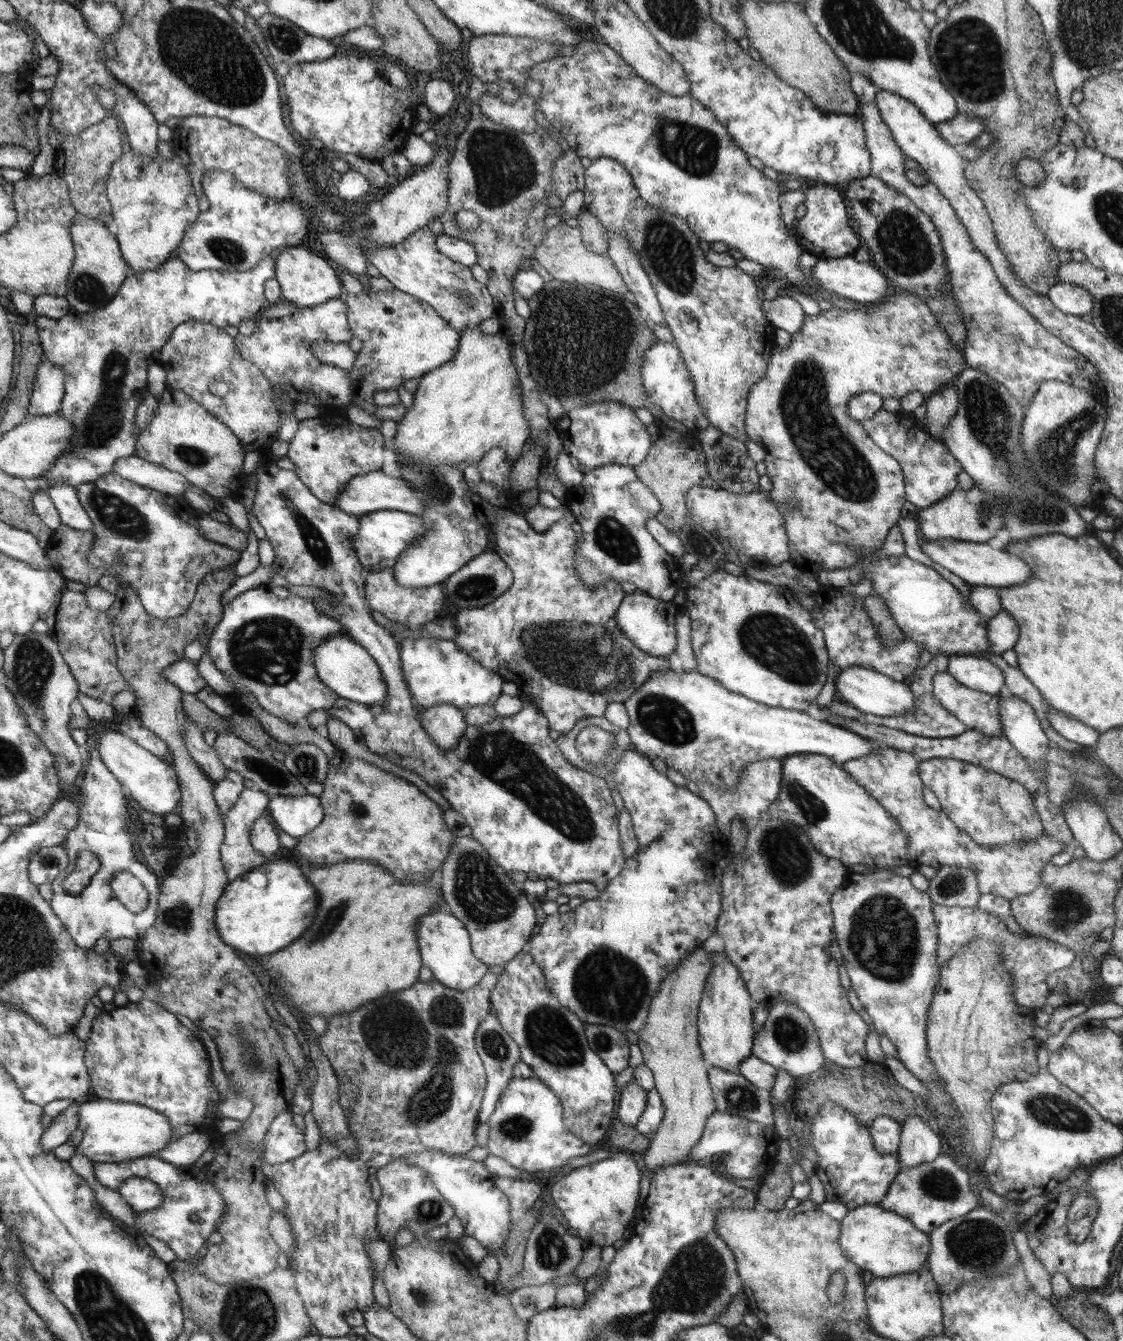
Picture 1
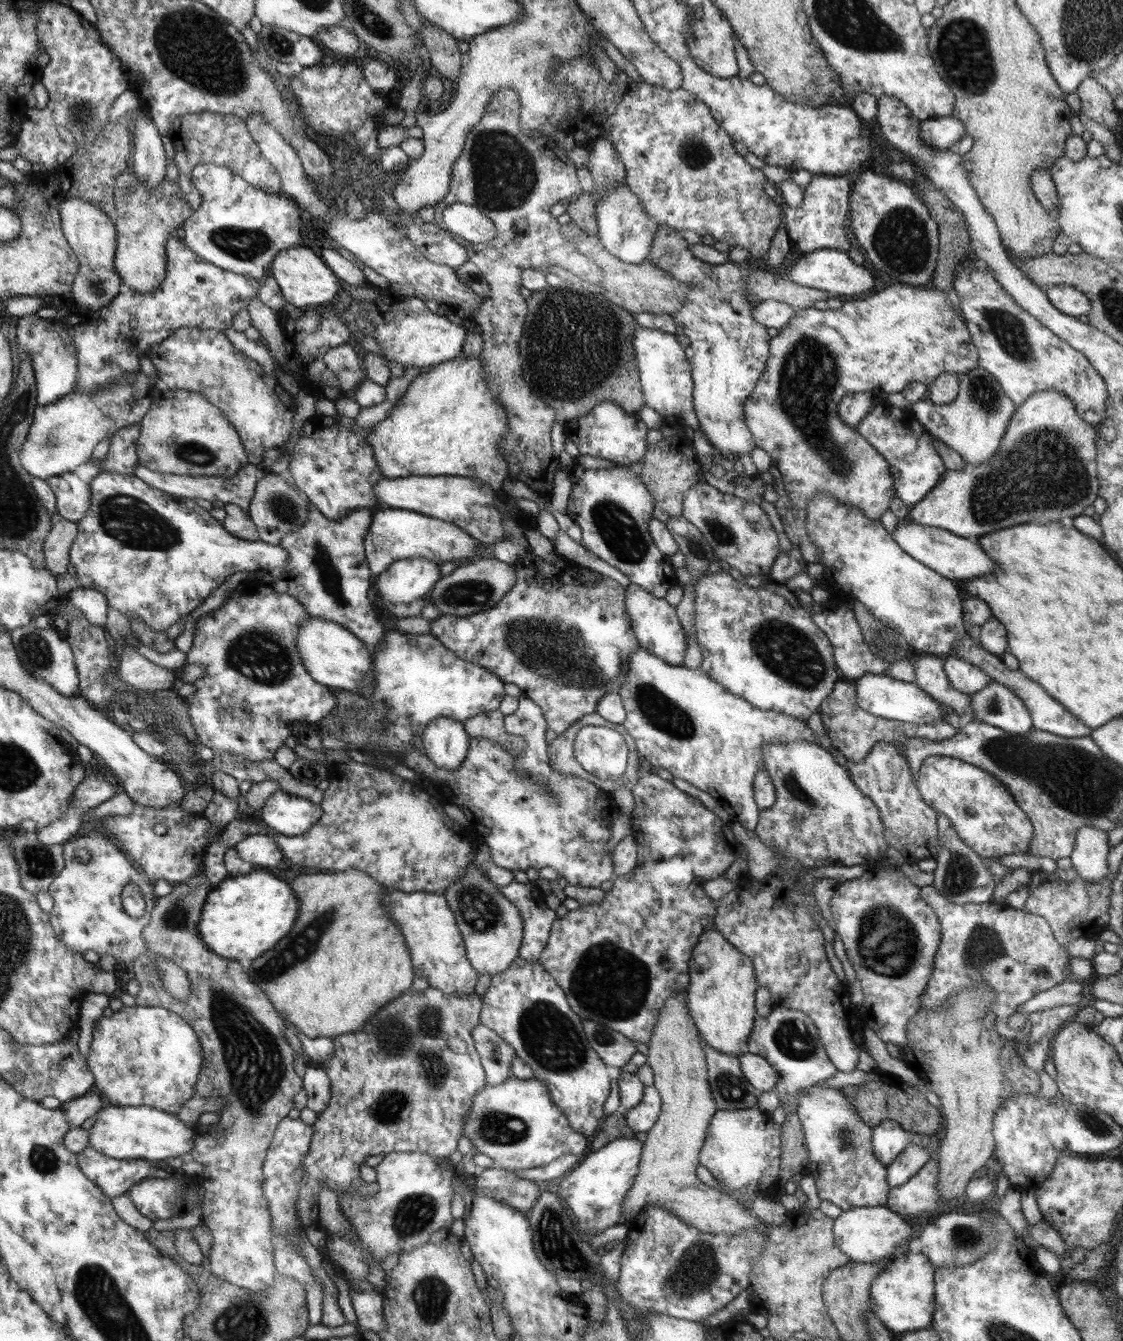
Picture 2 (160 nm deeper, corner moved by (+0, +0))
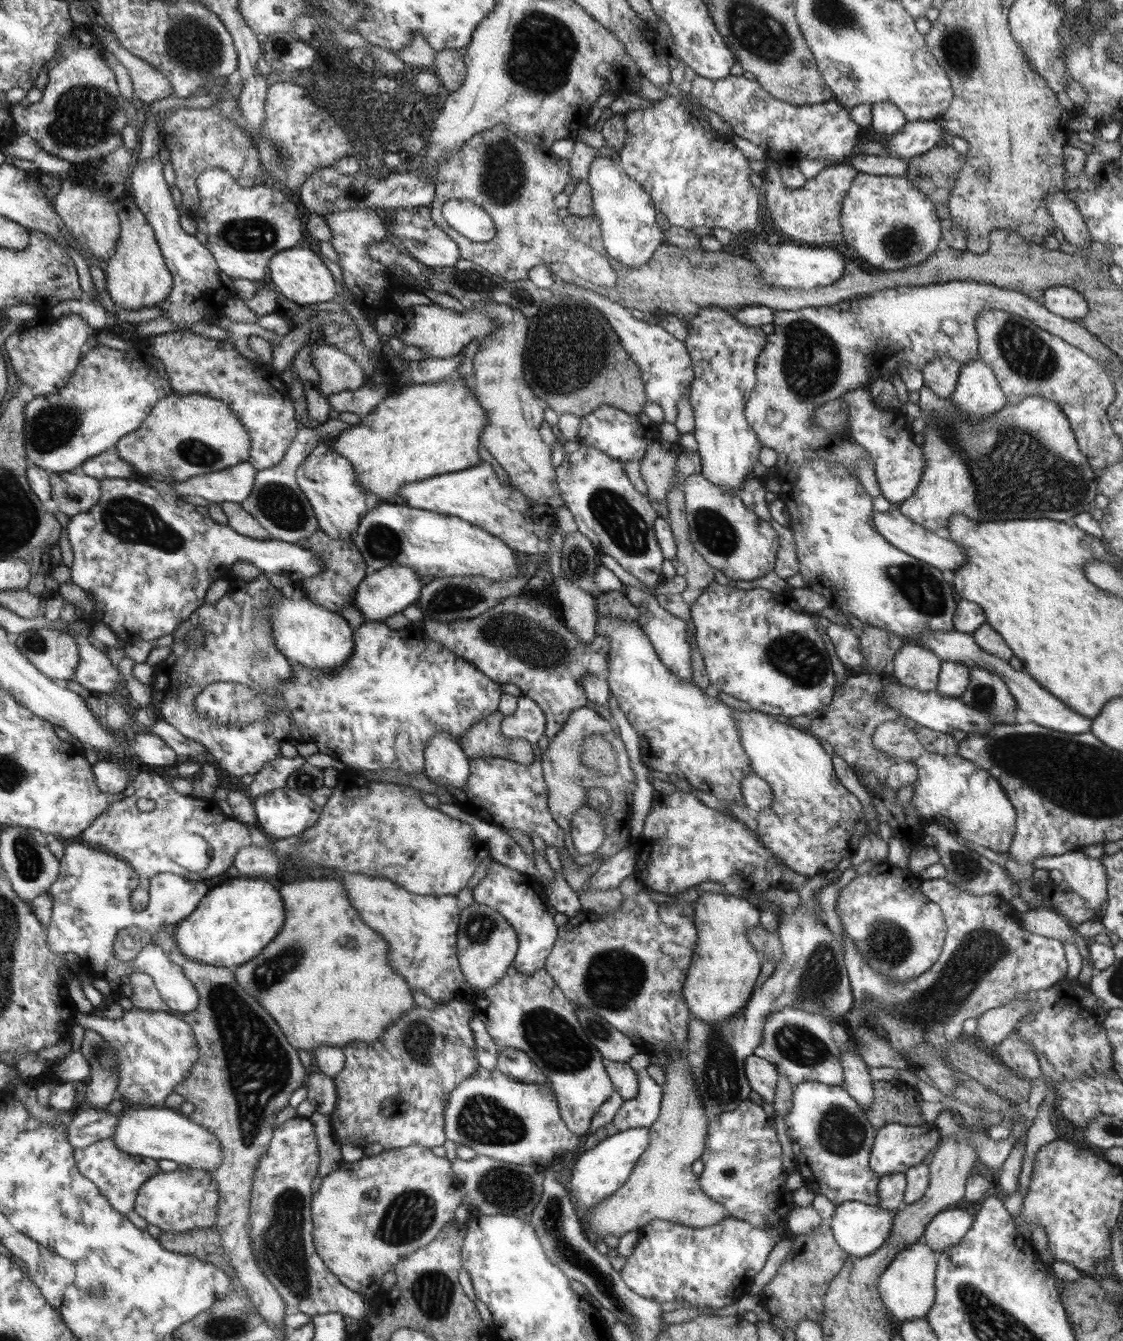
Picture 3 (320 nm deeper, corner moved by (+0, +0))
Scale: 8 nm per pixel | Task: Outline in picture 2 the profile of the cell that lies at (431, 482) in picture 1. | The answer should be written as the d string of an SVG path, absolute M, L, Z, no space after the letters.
M403 559L373 583L373 601L380 606L380 601L408 604L428 595L440 579L440 566L426 559Z

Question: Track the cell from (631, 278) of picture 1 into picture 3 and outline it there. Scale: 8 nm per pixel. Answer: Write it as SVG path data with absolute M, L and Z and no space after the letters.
M613 155L595 156L587 176L593 200L593 215L601 224L601 235L607 254L624 266L646 264L654 251L665 242L662 228L656 223L655 209L650 193L632 180Z

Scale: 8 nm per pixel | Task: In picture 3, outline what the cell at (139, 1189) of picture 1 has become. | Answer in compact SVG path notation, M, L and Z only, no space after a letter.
M192 1167L186 1170L178 1168L173 1172L162 1172L150 1178L138 1191L133 1210L148 1224L158 1226L162 1233L214 1228L220 1196L217 1180L214 1180L208 1171Z

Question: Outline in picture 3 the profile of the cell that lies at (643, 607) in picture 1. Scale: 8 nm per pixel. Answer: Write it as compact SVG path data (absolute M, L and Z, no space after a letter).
M627 587L625 595L629 601L639 610L639 617L636 622L639 627L646 633L646 636L653 644L655 651L658 653L660 660L673 672L680 680L693 680L691 647L687 639L687 622L682 621L676 615L668 612L659 604L657 597L642 592L638 588Z

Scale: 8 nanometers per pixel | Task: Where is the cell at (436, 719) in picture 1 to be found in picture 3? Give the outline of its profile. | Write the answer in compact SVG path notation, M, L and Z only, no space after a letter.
M448 732L434 735L425 747L425 771L430 780L442 788L464 789L472 760L460 745L460 740Z

